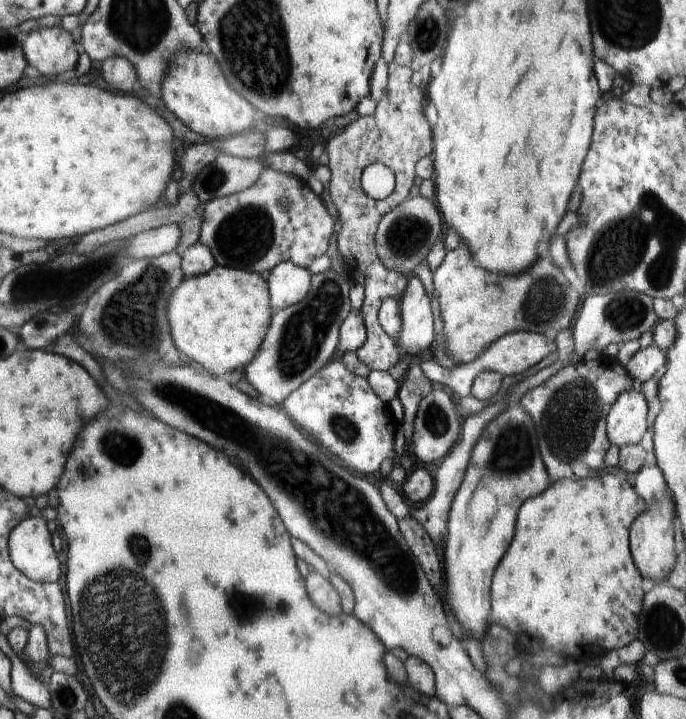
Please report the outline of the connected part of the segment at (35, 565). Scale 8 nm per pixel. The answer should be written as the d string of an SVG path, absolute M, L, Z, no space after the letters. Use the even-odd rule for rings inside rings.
M28 517L11 530L9 555L12 564L26 578L41 583L57 583L62 570L56 557L58 545L43 517Z

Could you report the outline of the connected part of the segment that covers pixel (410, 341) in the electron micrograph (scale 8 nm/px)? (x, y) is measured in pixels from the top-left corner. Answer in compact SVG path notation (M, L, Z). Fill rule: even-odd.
M415 272L408 278L399 300L401 329L396 339L400 348L411 356L416 353L421 355L436 342L430 299Z

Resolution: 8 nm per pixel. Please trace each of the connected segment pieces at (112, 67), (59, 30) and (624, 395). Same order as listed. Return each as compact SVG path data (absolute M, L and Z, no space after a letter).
M110 57L103 60L102 74L106 82L118 92L132 92L138 88L138 75L134 65L125 58Z
M61 25L41 29L34 28L25 38L23 51L27 63L34 66L43 76L58 76L66 70L75 70L79 59L76 41L72 39L71 33L63 29Z
M632 388L621 392L606 417L610 444L623 447L639 443L647 431L648 414L641 391Z

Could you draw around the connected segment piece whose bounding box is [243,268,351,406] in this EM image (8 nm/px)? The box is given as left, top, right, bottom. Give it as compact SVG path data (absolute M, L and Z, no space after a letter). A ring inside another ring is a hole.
M330 268L312 275L308 294L295 305L274 312L256 356L244 368L244 378L268 403L280 406L293 390L324 368L336 352L339 330L351 311L350 279Z

